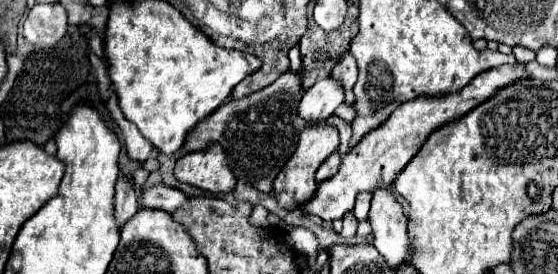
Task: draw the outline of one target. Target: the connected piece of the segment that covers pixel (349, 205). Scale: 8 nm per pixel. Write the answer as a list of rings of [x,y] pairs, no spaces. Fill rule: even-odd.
[[[503,64],[499,68],[481,72],[479,76],[475,76],[463,90],[453,92],[453,94],[443,94],[443,96],[421,96],[421,98],[413,98],[409,102],[403,102],[389,120],[385,120],[377,130],[371,130],[341,162],[339,172],[317,184],[317,192],[313,194],[313,198],[305,204],[301,204],[301,212],[303,214],[315,214],[319,216],[323,222],[331,222],[335,218],[343,218],[345,212],[353,210],[355,204],[355,196],[363,190],[375,190],[375,188],[387,188],[393,184],[395,176],[405,168],[405,164],[413,158],[413,154],[417,154],[417,150],[423,146],[423,142],[427,140],[427,136],[437,130],[439,126],[443,126],[445,122],[451,122],[455,118],[461,118],[463,114],[467,114],[471,108],[475,108],[479,102],[485,102],[489,96],[493,96],[499,88],[507,86],[509,82],[517,82],[521,78],[525,78],[527,72],[523,70],[521,64]]]

